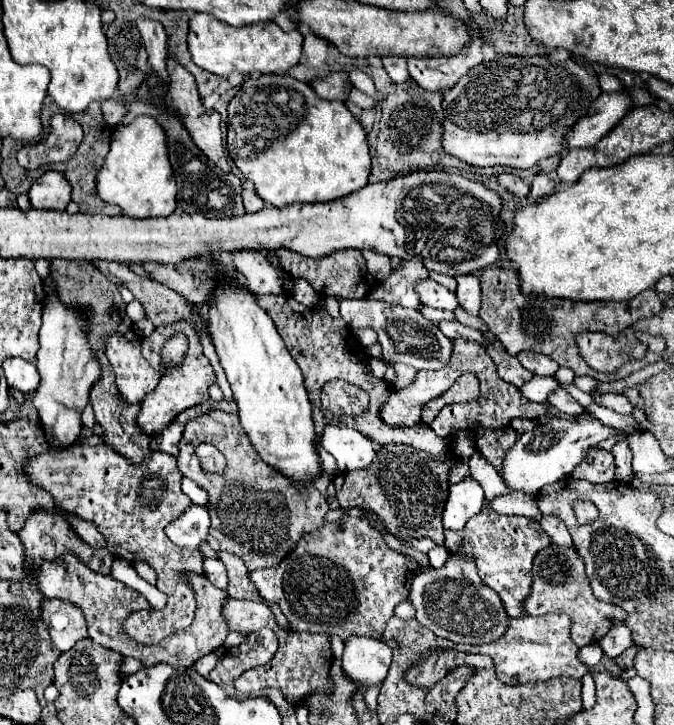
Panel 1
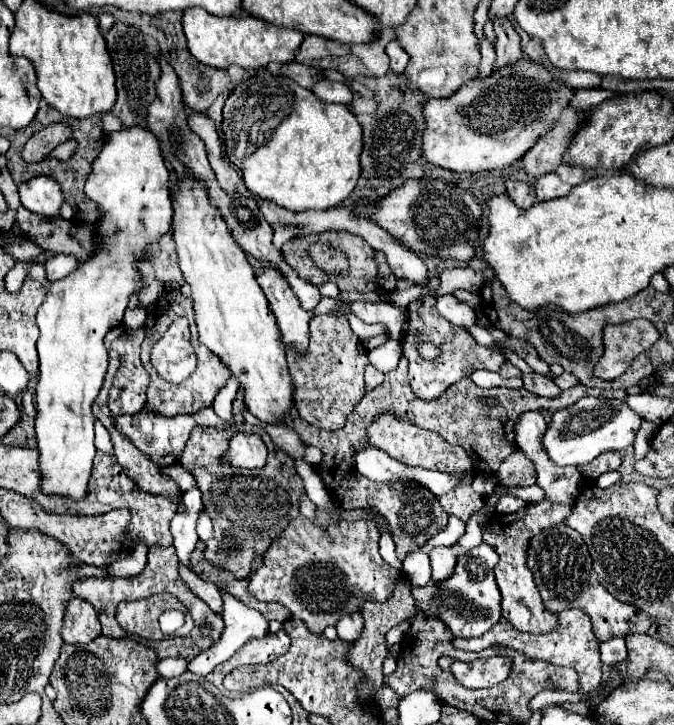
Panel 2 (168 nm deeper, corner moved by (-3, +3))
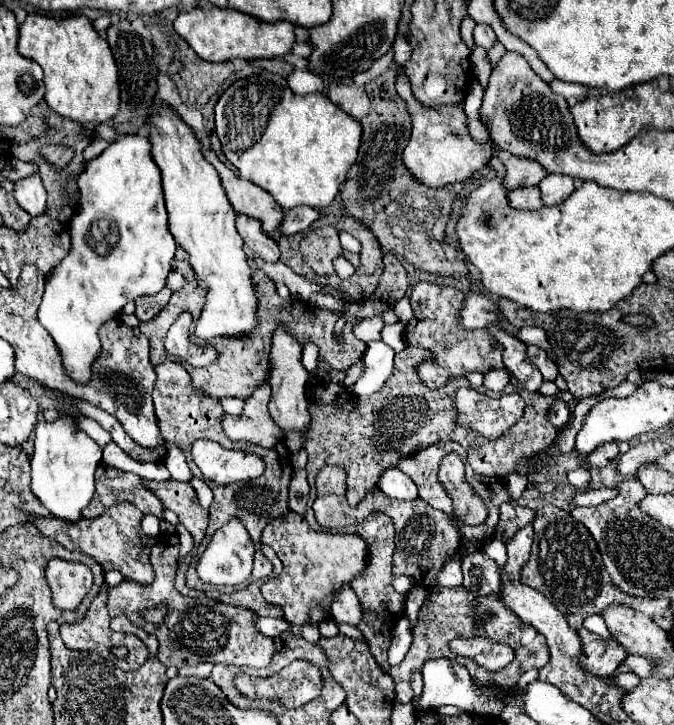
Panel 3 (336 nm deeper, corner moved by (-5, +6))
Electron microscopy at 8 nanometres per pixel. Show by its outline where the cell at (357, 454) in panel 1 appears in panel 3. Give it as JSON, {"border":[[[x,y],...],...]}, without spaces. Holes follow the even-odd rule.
{"border":[[[398,468],[384,470],[384,474],[378,480],[378,488],[386,496],[396,498],[396,500],[416,500],[418,498],[416,484],[410,480],[410,476],[406,476]]]}

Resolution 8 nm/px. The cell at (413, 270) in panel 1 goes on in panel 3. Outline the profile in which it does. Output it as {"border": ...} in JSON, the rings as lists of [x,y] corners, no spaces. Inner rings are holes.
{"border":[[[296,206],[296,208],[292,208],[292,210],[286,212],[280,232],[284,236],[292,236],[292,234],[298,234],[298,232],[304,232],[318,218],[320,218],[318,210],[308,208],[308,206]]]}

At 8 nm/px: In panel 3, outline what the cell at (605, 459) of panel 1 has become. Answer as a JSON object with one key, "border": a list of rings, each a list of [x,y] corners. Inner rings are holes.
{"border":[[[602,444],[586,458],[586,466],[588,468],[604,468],[616,456],[618,456],[618,444]]]}

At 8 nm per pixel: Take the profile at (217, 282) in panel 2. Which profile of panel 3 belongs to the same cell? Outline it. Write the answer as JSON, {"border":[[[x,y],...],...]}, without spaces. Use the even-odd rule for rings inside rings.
{"border":[[[170,106],[152,108],[150,114],[150,154],[162,172],[162,188],[166,196],[168,228],[174,240],[190,254],[190,266],[198,276],[198,284],[208,288],[202,316],[196,324],[196,338],[210,340],[214,336],[242,336],[258,326],[252,270],[244,254],[244,242],[236,232],[236,212],[228,204],[218,172],[204,158],[200,142],[192,128]]]}

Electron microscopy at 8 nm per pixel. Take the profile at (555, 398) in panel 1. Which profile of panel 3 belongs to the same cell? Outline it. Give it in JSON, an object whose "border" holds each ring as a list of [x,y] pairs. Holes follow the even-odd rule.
{"border":[[[488,328],[488,332],[498,342],[504,344],[504,366],[510,372],[512,384],[518,388],[524,388],[528,392],[536,392],[540,388],[542,376],[540,376],[538,368],[526,356],[526,344],[522,340],[518,340],[516,336],[502,332],[498,328]]]}

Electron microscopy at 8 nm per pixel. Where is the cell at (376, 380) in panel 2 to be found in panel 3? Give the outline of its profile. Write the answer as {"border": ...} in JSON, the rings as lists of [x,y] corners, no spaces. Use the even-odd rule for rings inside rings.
{"border":[[[356,362],[352,364],[348,370],[346,370],[346,378],[344,378],[344,386],[352,386],[360,376],[362,376],[362,370],[364,370],[364,364],[362,362]]]}

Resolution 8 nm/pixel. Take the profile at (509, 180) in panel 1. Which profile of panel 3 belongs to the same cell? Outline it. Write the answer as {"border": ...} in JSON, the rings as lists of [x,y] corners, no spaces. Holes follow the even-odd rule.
{"border":[[[538,186],[510,190],[510,192],[508,192],[508,202],[510,202],[514,208],[520,208],[520,210],[540,210],[540,208],[544,206],[544,204],[542,204],[542,198],[540,198]]]}

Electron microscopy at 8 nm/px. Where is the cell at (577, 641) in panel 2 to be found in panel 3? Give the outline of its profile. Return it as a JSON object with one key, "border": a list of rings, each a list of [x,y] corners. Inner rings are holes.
{"border":[[[586,628],[578,630],[582,648],[584,648],[584,658],[582,664],[598,676],[612,676],[616,668],[626,660],[628,652],[614,640],[614,638],[602,638],[598,634],[588,632]]]}

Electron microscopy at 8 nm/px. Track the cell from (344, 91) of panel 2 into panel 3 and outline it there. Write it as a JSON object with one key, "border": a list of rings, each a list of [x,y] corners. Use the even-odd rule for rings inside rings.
{"border":[[[292,70],[292,74],[286,76],[286,84],[296,94],[312,94],[312,92],[324,90],[322,78],[316,74],[310,74],[308,70]]]}

